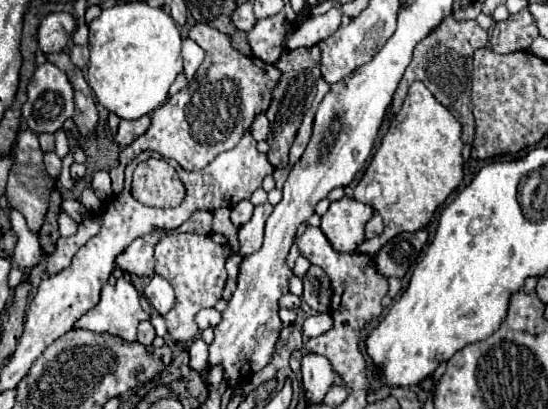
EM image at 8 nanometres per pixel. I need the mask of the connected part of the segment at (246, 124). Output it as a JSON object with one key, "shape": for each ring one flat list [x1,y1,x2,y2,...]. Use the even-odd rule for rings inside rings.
{"shape":[[197,23,189,29,189,37,205,49,205,59,185,89,169,97,151,115,151,127,137,137,131,145,119,153,119,165,111,169,111,181,115,195,121,193,123,171,131,159,143,151,157,151,165,159,175,159,187,171,199,171,209,165,219,153,233,149,239,139,249,131,255,115,265,113,273,89,279,83,281,71,257,57,247,57,231,45,231,37,205,23],[197,141,201,149,197,149]]}

